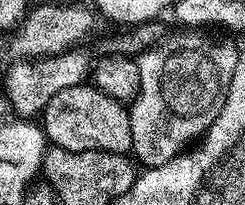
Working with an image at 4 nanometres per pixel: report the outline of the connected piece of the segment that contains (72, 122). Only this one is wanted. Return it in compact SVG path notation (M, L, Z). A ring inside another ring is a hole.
M92 83L76 84L67 90L59 90L43 113L45 139L52 147L86 152L128 153L133 146L129 109L124 103L103 94Z

